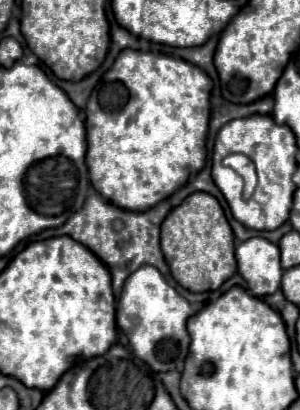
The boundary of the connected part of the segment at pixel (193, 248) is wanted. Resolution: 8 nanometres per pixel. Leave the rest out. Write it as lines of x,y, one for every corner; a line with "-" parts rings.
194,192
162,222
160,246
174,280
190,292
218,290
234,272
234,234
222,206
212,194

